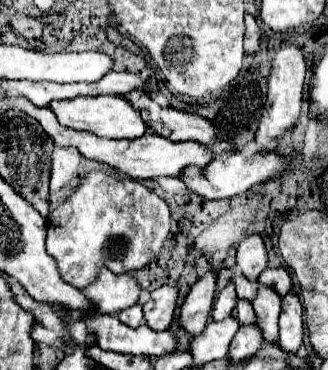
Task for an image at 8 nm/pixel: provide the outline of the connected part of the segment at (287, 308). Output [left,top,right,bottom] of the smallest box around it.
[278,291,304,353]

